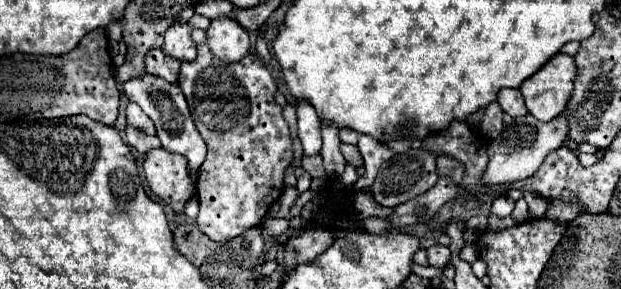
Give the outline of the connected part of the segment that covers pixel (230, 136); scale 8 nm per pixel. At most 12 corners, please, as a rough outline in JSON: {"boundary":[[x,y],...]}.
{"boundary":[[250,53],[198,55],[178,87],[208,145],[198,227],[224,243],[284,191],[292,139]]}

